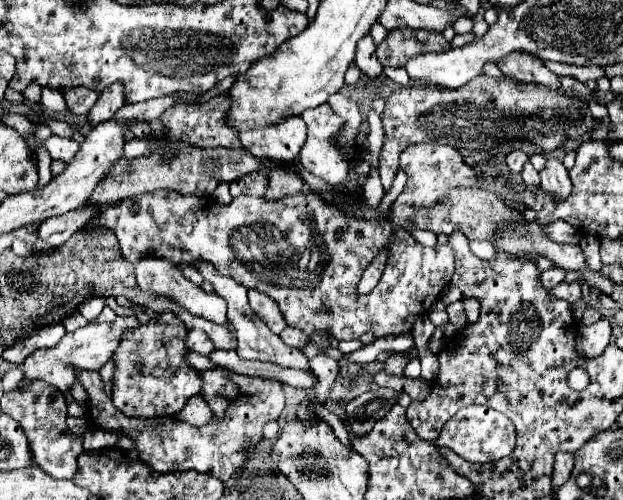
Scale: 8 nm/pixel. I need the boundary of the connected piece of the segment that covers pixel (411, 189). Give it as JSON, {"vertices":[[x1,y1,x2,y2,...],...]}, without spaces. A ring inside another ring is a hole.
{"vertices":[[418,143,418,145,406,147,406,151,402,151,400,155,400,169,408,175,408,183,402,195,392,205,394,227,408,229,412,225,410,217,418,213,422,207,432,207,434,203,438,203,446,195,448,187,478,187,480,185,478,173,464,163,462,153,442,143]]}

